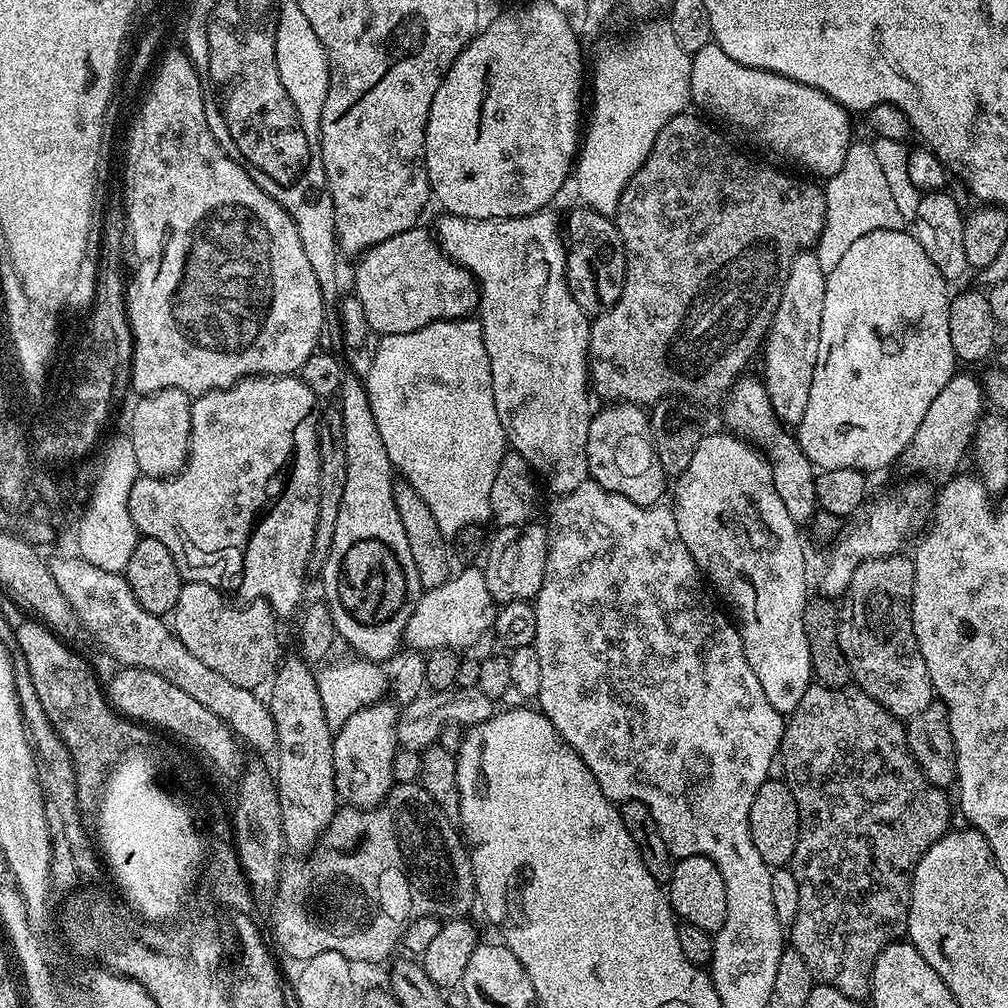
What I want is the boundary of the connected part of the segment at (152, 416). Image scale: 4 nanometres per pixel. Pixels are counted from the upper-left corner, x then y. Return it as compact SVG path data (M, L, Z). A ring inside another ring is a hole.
M167 388L137 401L126 434L134 442L134 458L138 458L140 472L161 478L175 476L188 461L193 397L177 388Z

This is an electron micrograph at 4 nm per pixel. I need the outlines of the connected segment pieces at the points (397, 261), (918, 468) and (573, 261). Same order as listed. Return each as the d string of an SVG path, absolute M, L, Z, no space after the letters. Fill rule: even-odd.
M424 226L386 238L355 264L354 294L366 309L366 322L380 336L410 334L439 320L462 320L471 317L480 303L475 278L441 250L435 235Z
M964 370L957 371L956 375L942 386L942 391L934 398L934 402L926 410L922 422L914 434L912 441L901 454L899 463L909 468L909 473L919 474L933 481L947 482L961 471L960 463L964 456L969 455L972 437L976 433L976 426L986 412L986 392L980 384Z
M587 206L579 207L574 209L564 222L564 234L571 243L567 249L565 276L571 296L580 308L590 316L597 316L614 307L624 289L627 268L624 240L611 217Z

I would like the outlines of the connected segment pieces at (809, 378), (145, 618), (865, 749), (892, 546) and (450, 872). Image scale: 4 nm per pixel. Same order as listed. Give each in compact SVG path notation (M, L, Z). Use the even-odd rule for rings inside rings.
M801 250L790 264L786 286L782 286L782 298L772 316L772 327L762 345L764 389L766 394L770 394L770 406L774 406L774 414L785 426L800 425L802 414L806 414L806 402L810 402L810 386L814 386L814 366L818 362L818 338L822 338L822 306L826 302L827 281L827 275L818 266L815 251Z
M71 559L52 560L50 569L58 590L62 590L66 602L70 602L81 629L84 627L114 659L121 660L121 665L150 670L178 686L178 690L190 694L190 698L202 702L202 706L206 706L210 714L218 714L218 718L222 718L222 722L226 722L247 747L249 744L258 752L270 754L277 751L278 730L272 712L263 699L260 701L256 697L253 689L226 682L222 674L194 658L161 617L142 610L121 573L98 570L98 566L90 566L90 562Z
M814 682L802 694L802 702L787 717L784 725L784 736L780 740L778 753L779 763L784 763L782 779L790 786L794 794L794 802L798 802L800 811L800 833L798 846L794 850L794 858L790 865L794 878L798 882L798 918L790 925L790 946L798 954L802 954L802 962L812 971L813 977L821 984L829 984L837 988L846 998L867 1001L872 994L872 971L878 954L888 944L895 944L905 939L908 931L908 907L912 893L912 872L917 862L950 830L948 819L954 816L954 804L948 801L949 793L945 789L934 786L922 774L918 762L910 754L908 730L901 717L890 714L874 698L870 698L861 688L827 688L825 684Z
M924 478L908 479L912 480L902 481L893 492L884 492L881 496L876 497L873 495L863 505L859 515L849 523L853 524L849 528L847 525L835 543L831 545L833 548L832 553L828 556L828 565L825 566L824 573L820 576L820 588L824 591L821 593L825 597L843 597L850 586L850 578L854 578L854 570L858 570L858 566L862 566L862 562L879 556L894 556L903 553L905 551L904 543L920 527L922 527L921 529L925 527L934 508L934 488L931 488L933 485Z
M419 783L396 784L385 799L373 808L341 807L328 828L321 833L315 847L307 853L306 858L296 858L293 864L285 863L283 865L278 885L279 896L280 901L272 908L272 936L276 939L277 946L286 955L293 956L294 959L298 960L297 962L308 961L316 954L323 954L326 951L337 951L338 954L344 955L348 961L356 964L357 962L360 964L380 964L395 948L401 947L404 931L408 929L410 922L423 916L434 916L444 922L464 918L469 915L468 911L474 908L477 903L474 870L461 833L458 831L457 825L436 805L434 798L430 798L430 794L420 787Z

